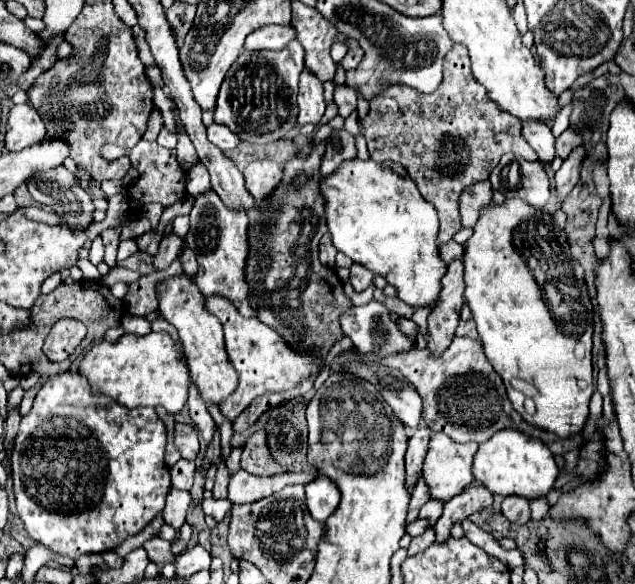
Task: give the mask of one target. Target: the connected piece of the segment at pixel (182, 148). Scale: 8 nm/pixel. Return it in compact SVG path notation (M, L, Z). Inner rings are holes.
M178 133L176 151L178 151L178 163L184 167L184 171L192 169L192 165L198 161L196 151L192 149L192 143L190 143L190 139L188 139L186 133Z

